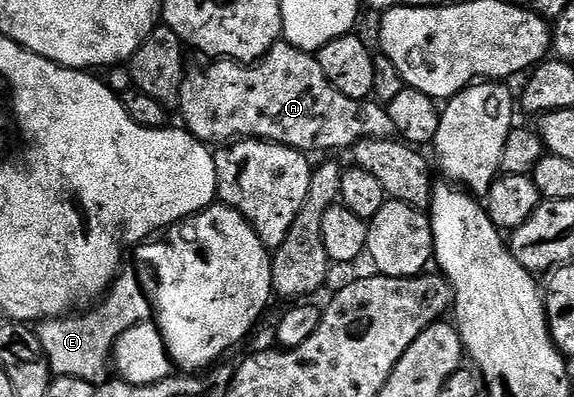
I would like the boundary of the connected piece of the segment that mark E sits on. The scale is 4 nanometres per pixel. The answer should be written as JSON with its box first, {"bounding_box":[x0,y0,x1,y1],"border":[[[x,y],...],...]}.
{"bounding_box":[35,272,149,379],"border":[[[121,272],[111,282],[110,288],[103,297],[104,302],[94,306],[89,313],[80,314],[80,311],[76,311],[71,315],[41,321],[35,326],[36,337],[41,345],[39,348],[53,374],[61,377],[92,379],[95,373],[103,371],[107,361],[109,364],[110,354],[115,350],[117,339],[127,329],[139,325],[149,316],[148,294],[145,293],[143,285],[140,284],[140,278],[135,272]]]}

